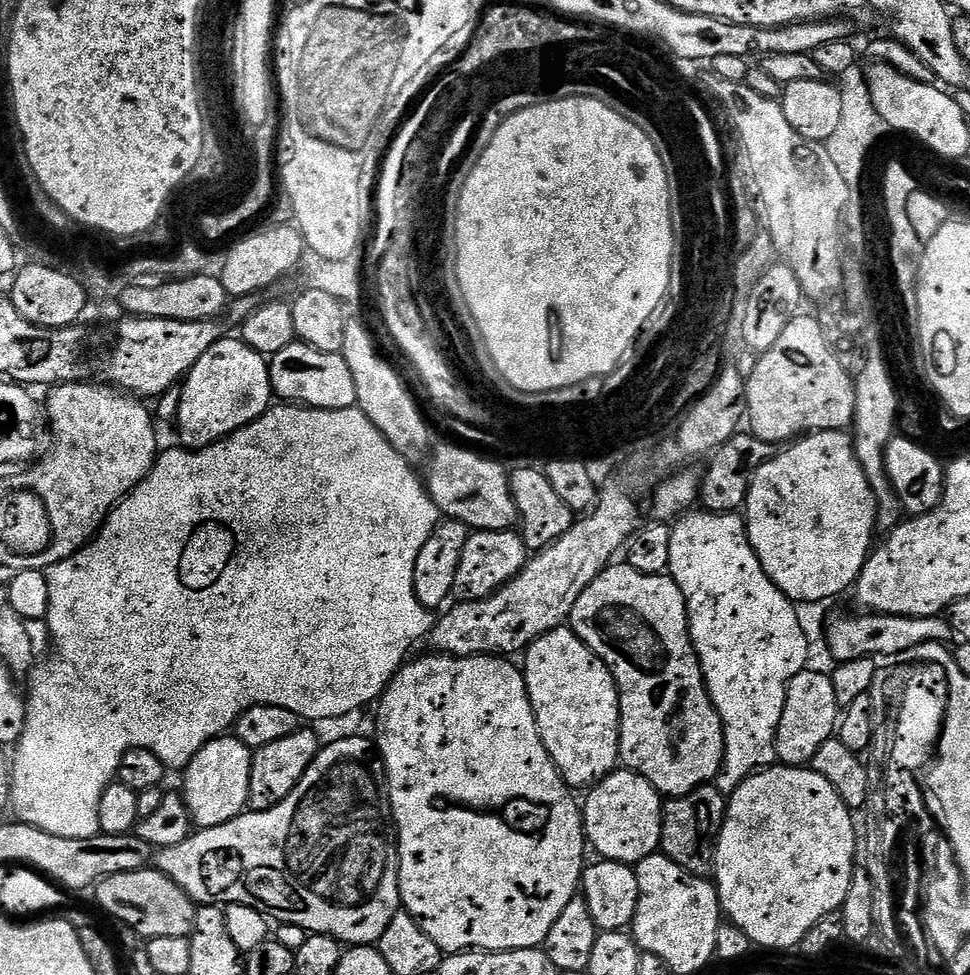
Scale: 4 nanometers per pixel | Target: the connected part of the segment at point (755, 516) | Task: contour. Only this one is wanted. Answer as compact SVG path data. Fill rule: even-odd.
M837 430L834 432L813 432L789 443L785 450L777 451L776 455L766 463L752 476L748 486L748 498L746 501L746 523L748 525L748 537L750 546L754 554L758 554L758 562L762 562L762 570L786 594L789 600L804 604L820 604L823 600L832 600L835 596L840 596L844 591L851 589L860 577L860 572L864 568L870 553L873 551L872 530L876 528L877 506L875 493L872 491L870 482L862 470L862 466L856 457L856 446L853 437L847 431Z

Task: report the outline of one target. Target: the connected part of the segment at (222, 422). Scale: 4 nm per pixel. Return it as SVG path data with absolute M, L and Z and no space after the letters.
M225 338L210 346L210 350L206 350L206 354L202 354L202 358L198 358L198 362L188 371L179 392L180 405L176 408L176 420L180 423L179 443L189 450L208 448L212 444L217 444L225 436L257 420L274 404L268 360L239 338Z

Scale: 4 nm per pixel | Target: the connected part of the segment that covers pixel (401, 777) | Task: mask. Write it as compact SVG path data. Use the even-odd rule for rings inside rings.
M431 654L432 656L424 656L421 660L413 659L411 662L405 663L404 667L397 672L394 679L388 684L388 688L384 691L384 695L378 701L378 709L380 708L380 721L376 724L375 743L378 745L381 760L384 761L384 770L386 773L386 791L388 794L388 803L392 809L392 822L394 825L394 839L396 847L400 850L400 902L403 911L408 912L422 926L422 930L426 930L426 934L430 934L430 938L434 938L434 942L438 942L438 946L446 954L455 954L458 952L466 952L469 950L483 950L485 952L513 952L519 948L540 948L544 943L546 934L550 934L554 922L558 918L558 914L562 914L562 910L566 910L566 906L577 899L578 893L582 888L582 877L586 867L586 859L584 860L584 848L586 852L586 837L584 834L584 817L582 815L581 805L576 804L573 789L569 788L567 782L560 776L560 771L554 766L554 762L550 758L550 754L546 750L546 746L542 742L542 738L538 734L538 726L536 725L536 715L532 709L532 703L528 697L526 690L526 682L524 681L523 671L519 667L516 668L508 658L501 658L495 654L486 656L449 656L447 654Z

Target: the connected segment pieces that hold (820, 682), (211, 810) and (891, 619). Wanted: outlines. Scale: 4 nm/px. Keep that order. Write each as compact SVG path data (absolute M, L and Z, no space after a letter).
M827 671L799 672L788 684L786 702L782 710L782 722L776 731L776 758L789 768L803 768L811 765L814 754L822 742L833 739L838 728L838 717L842 709L836 705L832 677Z
M225 734L202 746L183 769L182 795L197 829L222 826L248 808L253 755L253 749L245 746L235 734Z
M860 614L864 616L840 616L828 624L828 648L832 651L833 661L843 662L858 658L881 658L880 656L903 657L920 644L944 644L953 639L954 633L947 619L940 616L881 616L879 614Z

